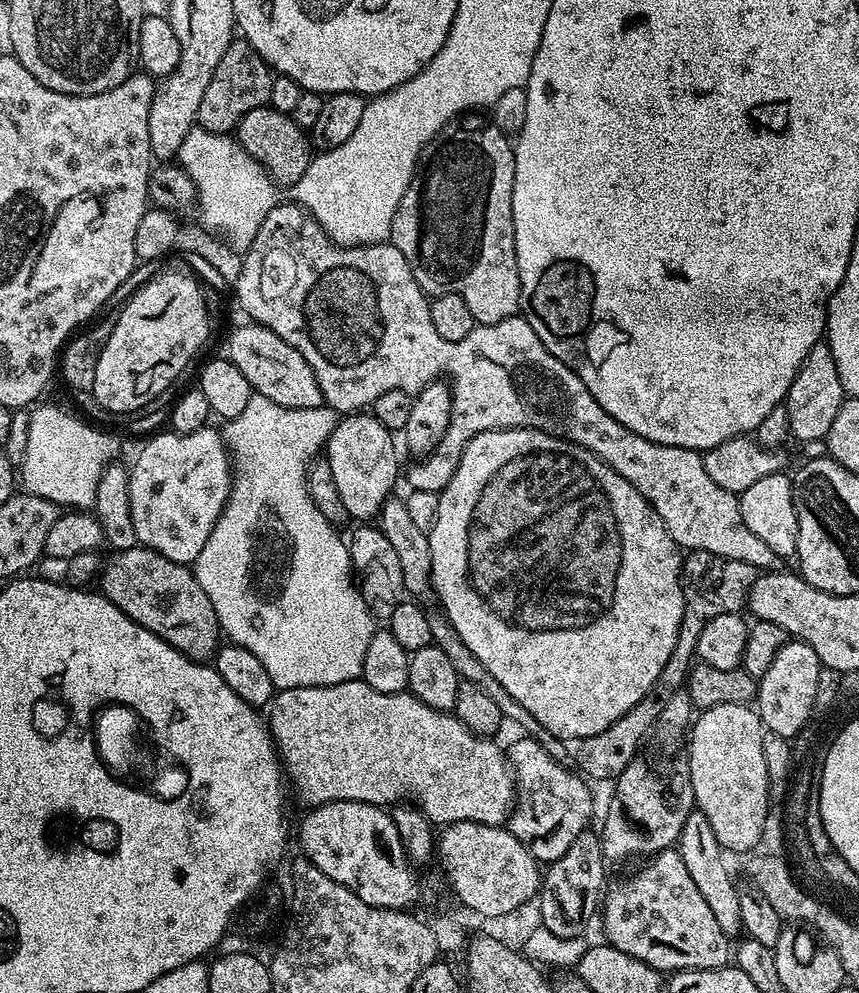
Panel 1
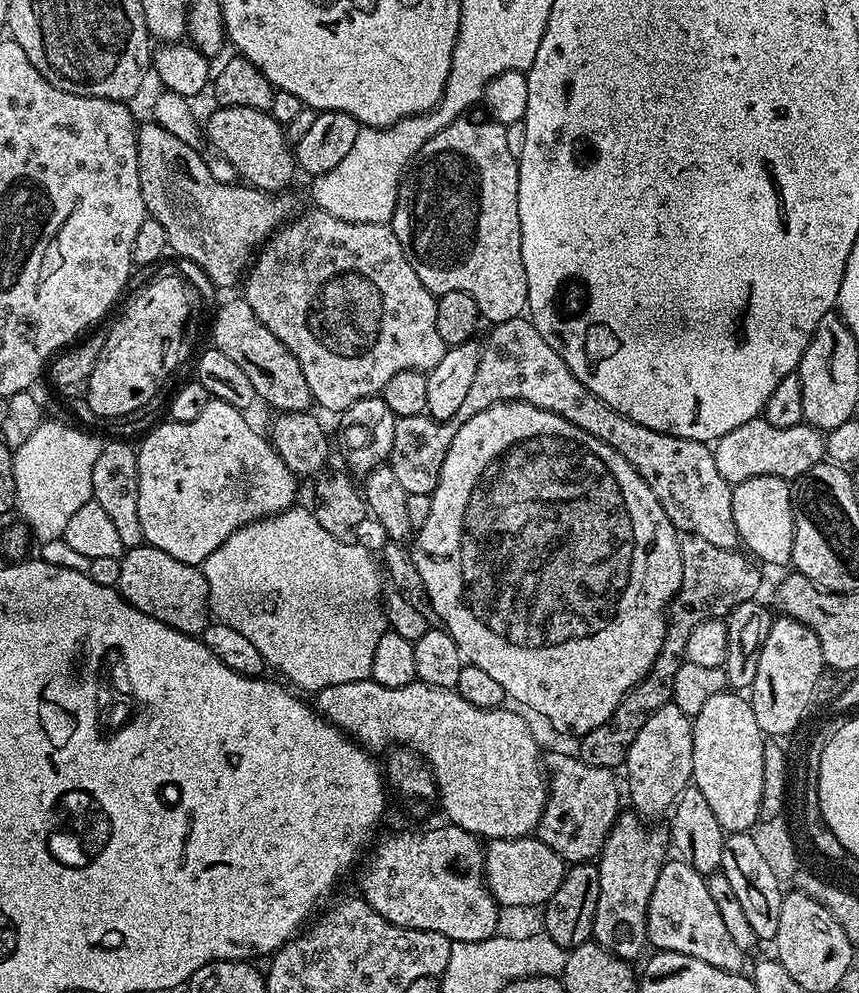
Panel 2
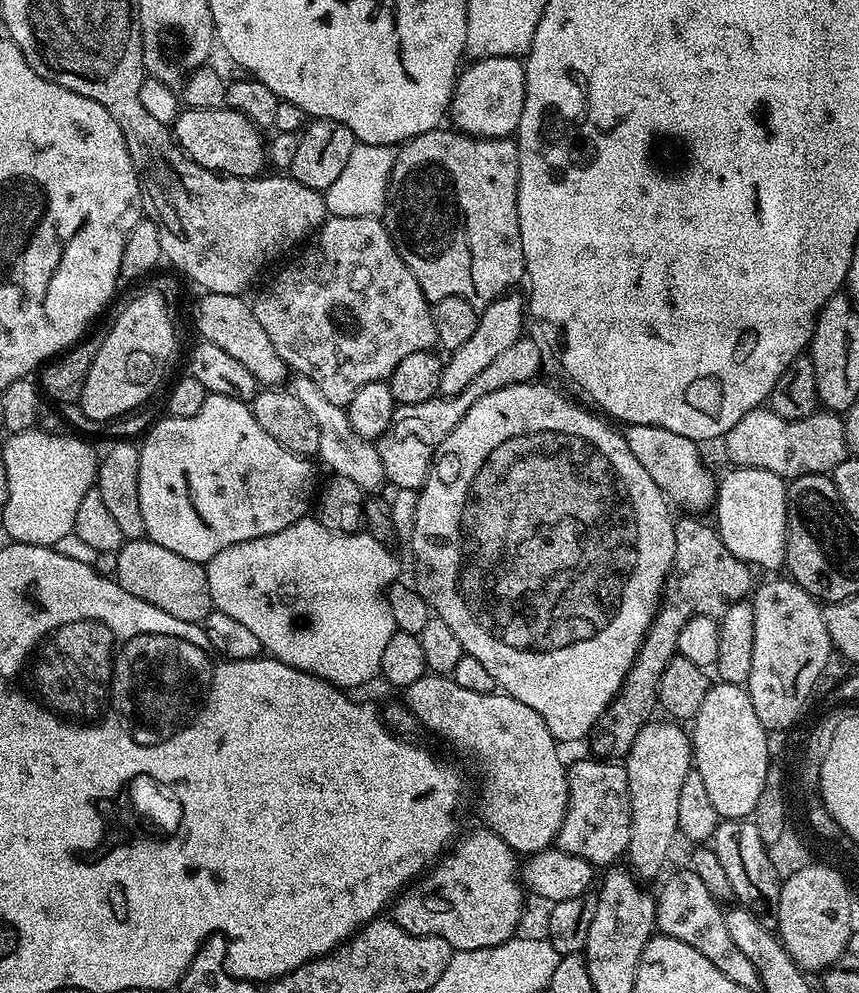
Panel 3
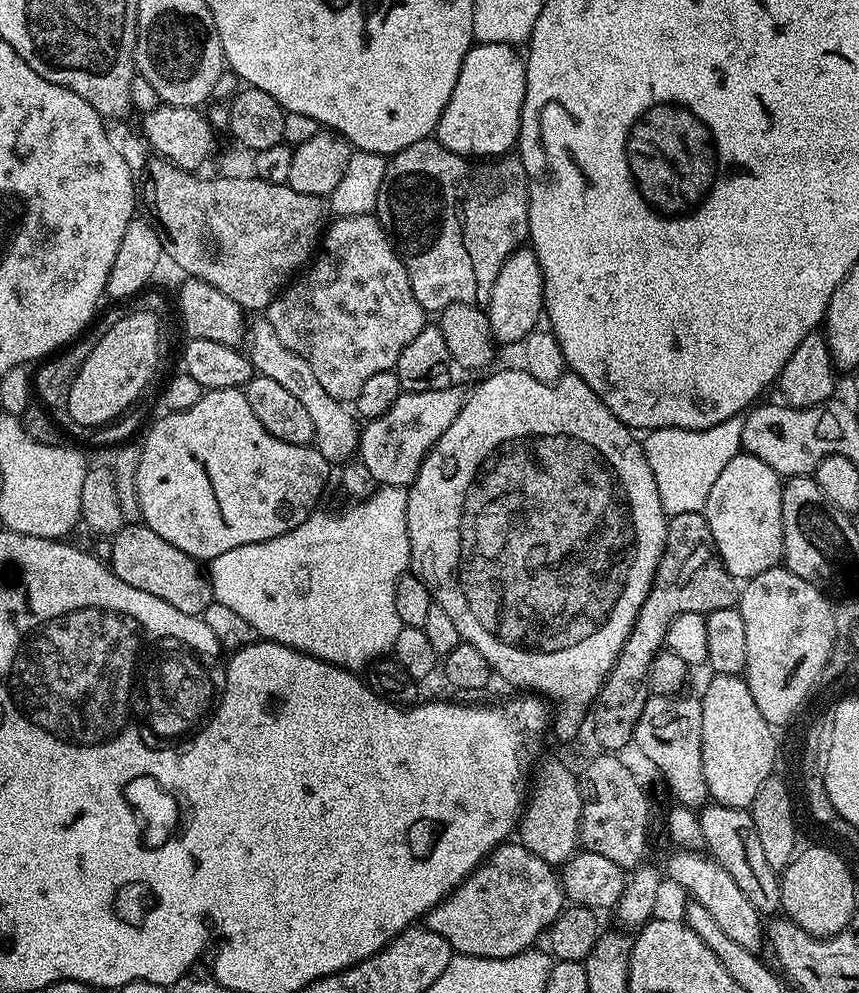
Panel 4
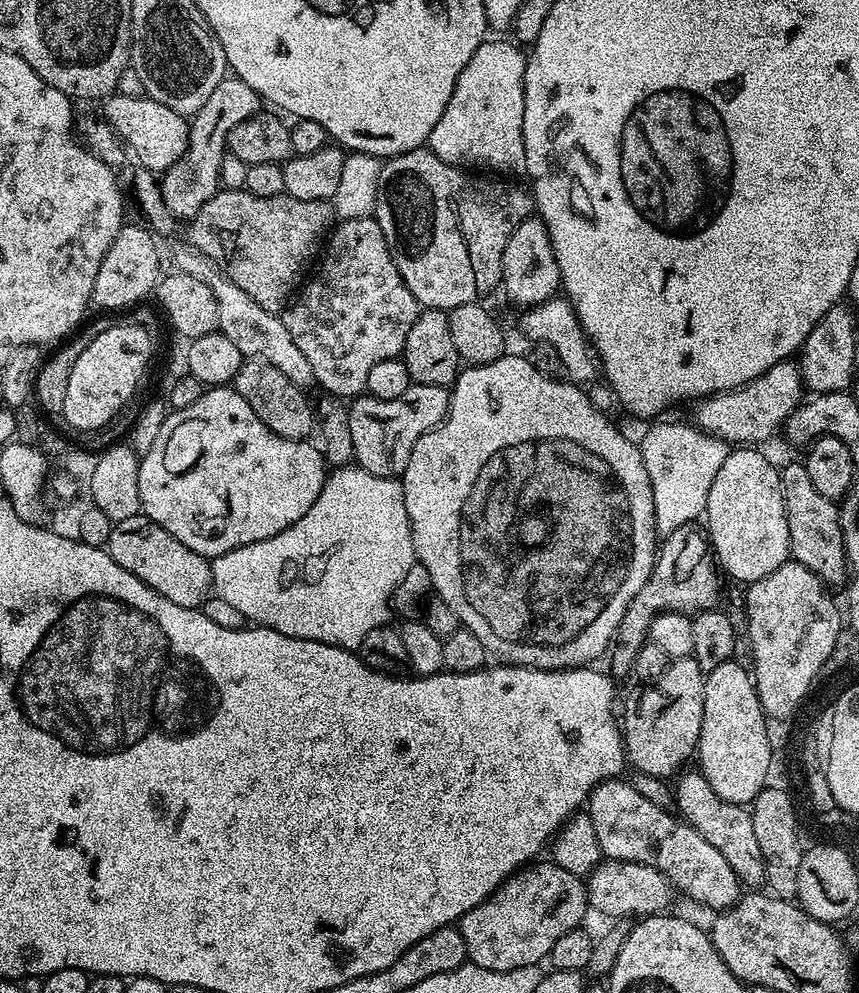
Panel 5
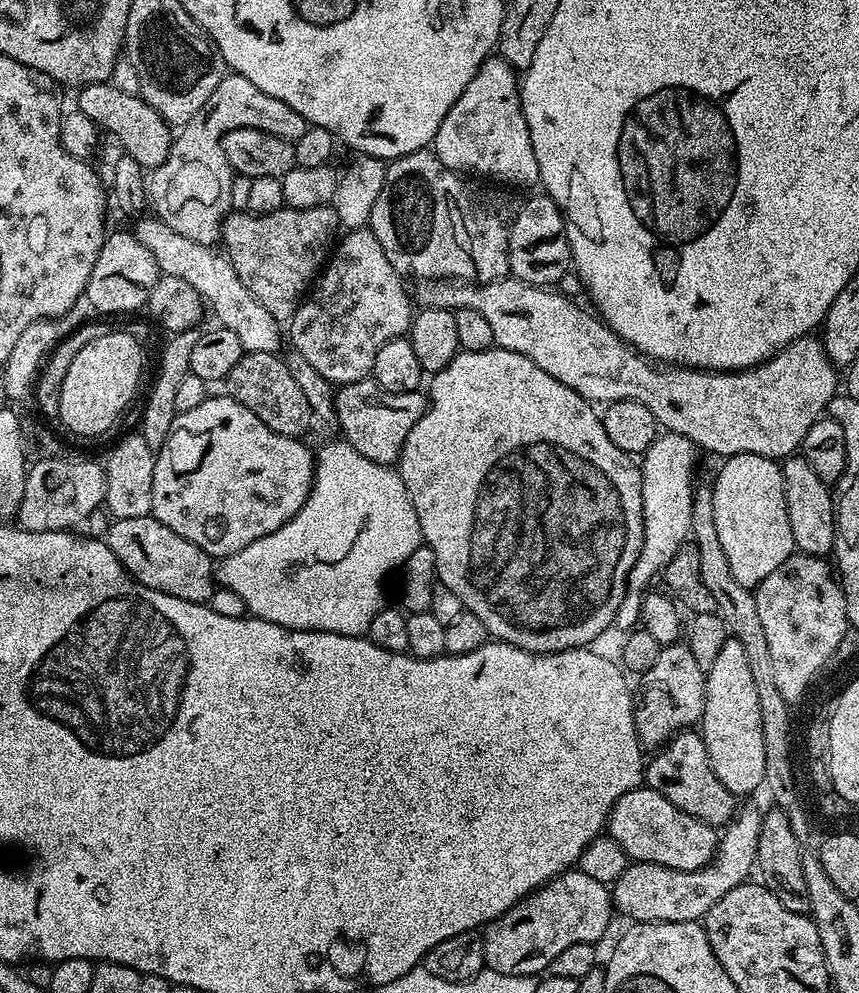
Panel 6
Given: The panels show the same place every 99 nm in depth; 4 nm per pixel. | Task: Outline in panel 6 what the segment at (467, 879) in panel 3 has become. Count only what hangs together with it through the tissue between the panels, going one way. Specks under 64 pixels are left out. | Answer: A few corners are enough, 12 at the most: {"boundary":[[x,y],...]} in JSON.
{"boundary":[[569,870],[483,925],[484,962],[548,972],[614,917],[609,885]]}

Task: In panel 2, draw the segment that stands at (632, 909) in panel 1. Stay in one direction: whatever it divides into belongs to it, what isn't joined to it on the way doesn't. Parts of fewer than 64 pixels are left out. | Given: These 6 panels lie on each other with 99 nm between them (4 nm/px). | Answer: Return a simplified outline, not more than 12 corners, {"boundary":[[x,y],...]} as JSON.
{"boundary":[[665,859],[648,944],[743,973],[707,879]]}

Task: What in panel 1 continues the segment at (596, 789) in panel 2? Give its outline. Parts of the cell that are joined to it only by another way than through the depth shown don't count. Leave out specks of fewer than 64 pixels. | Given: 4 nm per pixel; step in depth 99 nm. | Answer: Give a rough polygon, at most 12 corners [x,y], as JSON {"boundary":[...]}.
{"boundary":[[524,734],[508,831],[541,865],[589,827],[589,781]]}

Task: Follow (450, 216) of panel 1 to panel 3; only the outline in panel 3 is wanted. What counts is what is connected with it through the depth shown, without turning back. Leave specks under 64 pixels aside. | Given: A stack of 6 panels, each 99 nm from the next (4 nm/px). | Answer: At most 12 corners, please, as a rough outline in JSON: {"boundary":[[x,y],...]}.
{"boundary":[[441,126],[386,220],[429,302],[525,279],[520,152]]}

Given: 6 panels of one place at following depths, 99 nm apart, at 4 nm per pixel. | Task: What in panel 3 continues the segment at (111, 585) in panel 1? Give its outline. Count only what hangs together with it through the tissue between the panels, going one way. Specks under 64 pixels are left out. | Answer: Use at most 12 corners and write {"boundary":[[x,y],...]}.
{"boundary":[[147,538],[115,553],[126,594],[200,624],[214,611],[205,565]]}

